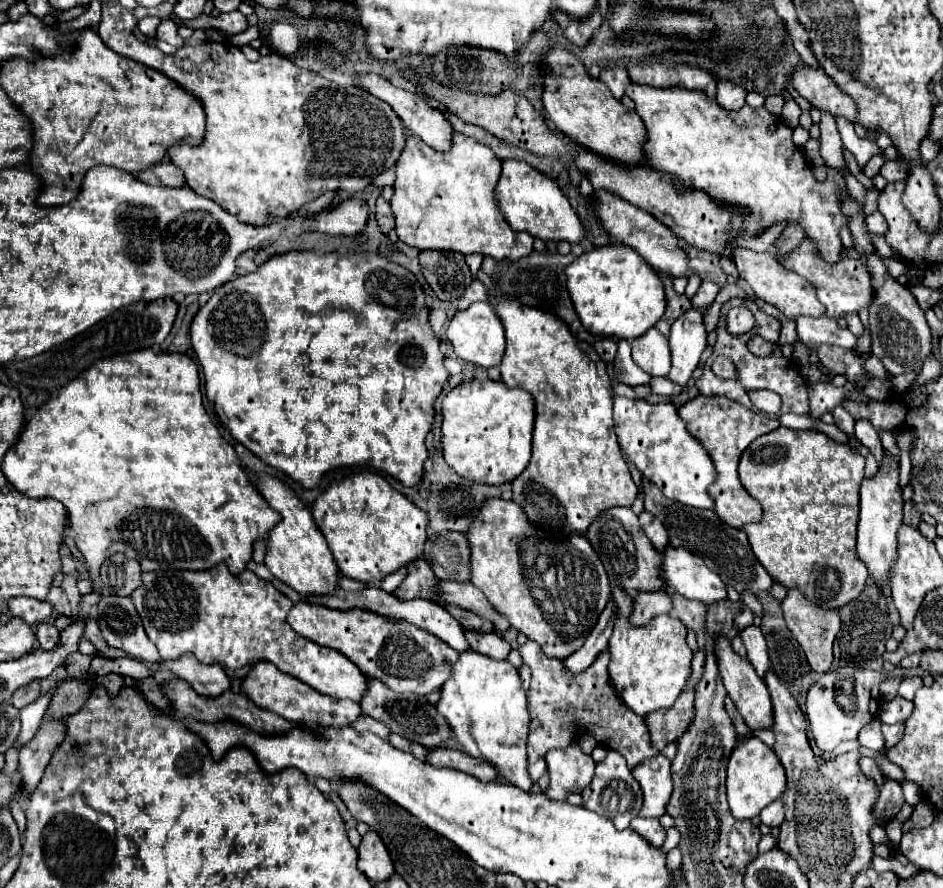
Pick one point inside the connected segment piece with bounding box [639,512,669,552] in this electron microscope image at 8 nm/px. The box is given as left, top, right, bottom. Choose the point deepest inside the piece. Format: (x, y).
(651, 526)

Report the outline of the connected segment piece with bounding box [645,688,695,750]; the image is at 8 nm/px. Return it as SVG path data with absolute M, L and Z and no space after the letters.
M685 688L669 710L657 710L645 718L649 726L651 742L657 750L663 750L669 742L675 742L677 738L681 738L681 734L689 728L695 714L693 698L695 698L695 692L691 688Z

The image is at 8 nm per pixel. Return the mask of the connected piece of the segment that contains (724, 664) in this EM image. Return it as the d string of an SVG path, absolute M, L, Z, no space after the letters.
M717 638L717 646L713 646L713 650L717 650L717 666L721 670L721 678L725 684L725 690L729 694L729 698L735 702L739 714L743 716L743 720L747 722L747 726L751 730L757 728L771 728L773 722L773 710L771 710L771 698L767 692L765 682L755 674L751 662L743 656L739 656L733 648L731 648L731 640L729 638Z

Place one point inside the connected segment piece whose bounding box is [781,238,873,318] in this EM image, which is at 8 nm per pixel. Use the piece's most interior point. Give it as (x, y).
(844, 287)

